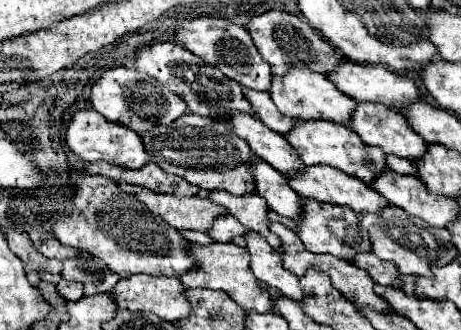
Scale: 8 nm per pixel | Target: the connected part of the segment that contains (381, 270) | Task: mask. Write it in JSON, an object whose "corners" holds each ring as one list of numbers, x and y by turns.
{"corners":[[362,253,362,255,354,255,350,259,352,265,362,267,374,281,386,285,394,285,394,287,402,287,402,281,398,279,398,271,394,271,392,263,386,263,382,259,378,259,374,253]]}

